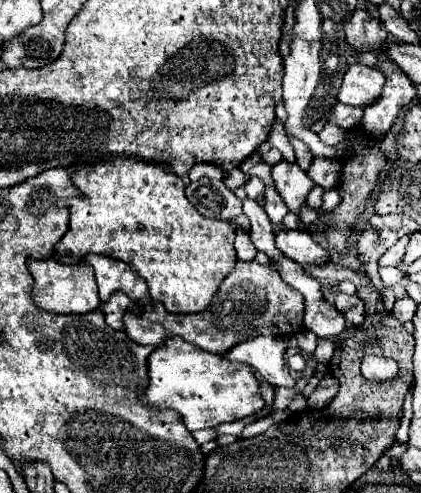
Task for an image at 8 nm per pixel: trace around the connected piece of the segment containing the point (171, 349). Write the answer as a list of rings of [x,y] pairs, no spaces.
[[[168,337],[150,353],[148,379],[144,391],[146,401],[158,409],[166,407],[178,411],[188,431],[252,417],[264,407],[264,399],[258,393],[258,379],[252,375],[248,365],[222,359],[220,355],[204,351],[182,337]]]

